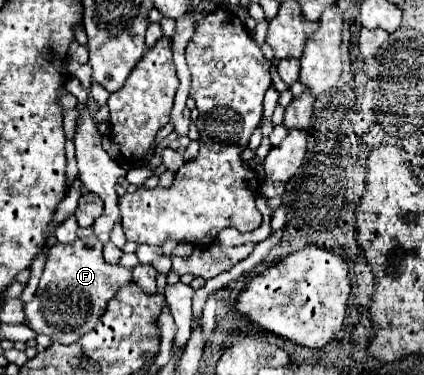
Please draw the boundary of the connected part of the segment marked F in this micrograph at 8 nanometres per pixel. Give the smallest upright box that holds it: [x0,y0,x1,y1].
[24,236,132,342]

